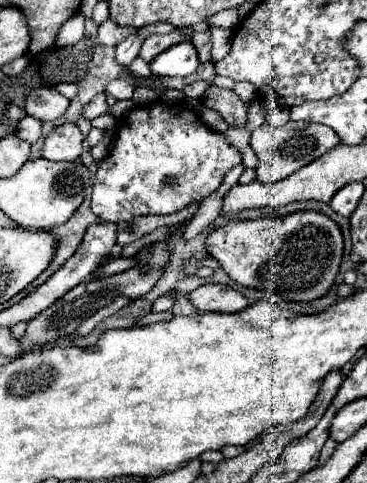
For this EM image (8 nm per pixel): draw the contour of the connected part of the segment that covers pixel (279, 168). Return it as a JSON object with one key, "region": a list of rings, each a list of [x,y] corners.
{"region":[[[288,122],[282,128],[274,128],[270,124],[264,124],[256,128],[250,136],[250,146],[258,156],[258,168],[256,168],[256,180],[262,184],[276,184],[282,178],[294,174],[302,166],[314,162],[318,156],[322,156],[326,150],[332,150],[340,144],[338,134],[330,130],[330,126],[324,124],[306,124],[306,122]]]}

